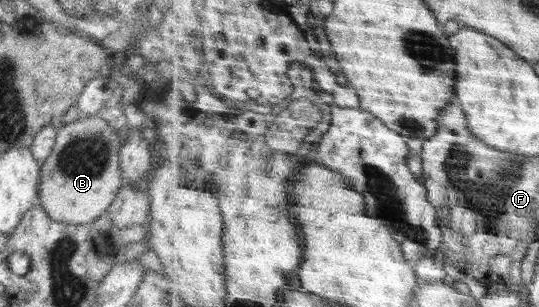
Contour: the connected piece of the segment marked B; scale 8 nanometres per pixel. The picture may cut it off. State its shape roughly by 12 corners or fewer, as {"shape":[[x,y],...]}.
{"shape":[[102,118],[57,129],[38,205],[92,223],[126,185],[120,130]]}

